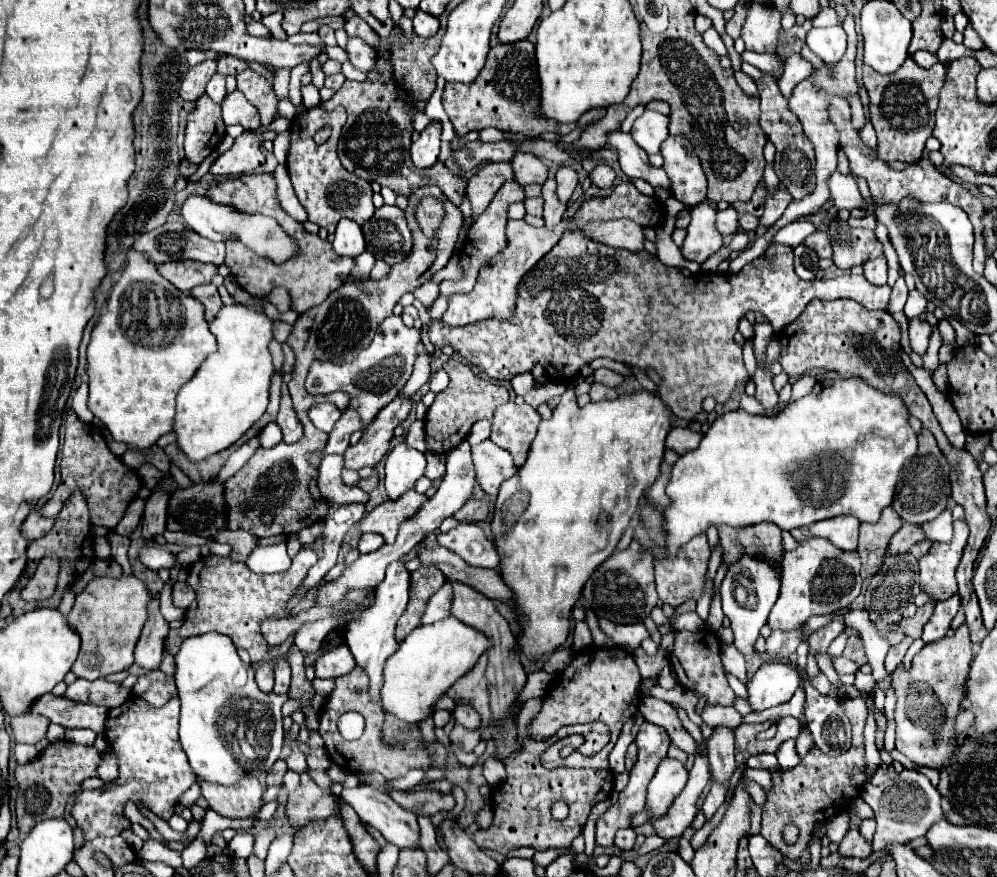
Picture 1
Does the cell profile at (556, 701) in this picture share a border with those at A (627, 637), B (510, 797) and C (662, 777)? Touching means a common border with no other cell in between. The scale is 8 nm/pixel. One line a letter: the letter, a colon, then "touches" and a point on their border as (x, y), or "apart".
A: touches (623, 649)
B: touches (529, 722)
C: apart

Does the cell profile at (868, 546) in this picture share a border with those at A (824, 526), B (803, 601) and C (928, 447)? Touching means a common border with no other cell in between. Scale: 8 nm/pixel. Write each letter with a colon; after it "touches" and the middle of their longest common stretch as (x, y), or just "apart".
A: touches (857, 536)
B: touches (861, 564)
C: touches (897, 512)

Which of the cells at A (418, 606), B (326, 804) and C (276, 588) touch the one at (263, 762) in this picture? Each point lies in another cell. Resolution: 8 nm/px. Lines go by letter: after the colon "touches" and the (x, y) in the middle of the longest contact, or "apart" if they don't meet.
A: apart
B: apart
C: touches (206, 633)

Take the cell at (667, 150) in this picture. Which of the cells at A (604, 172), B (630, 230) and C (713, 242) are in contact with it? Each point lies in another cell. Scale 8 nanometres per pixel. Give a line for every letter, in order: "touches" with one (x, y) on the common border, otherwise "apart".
A: apart
B: apart
C: touches (697, 205)

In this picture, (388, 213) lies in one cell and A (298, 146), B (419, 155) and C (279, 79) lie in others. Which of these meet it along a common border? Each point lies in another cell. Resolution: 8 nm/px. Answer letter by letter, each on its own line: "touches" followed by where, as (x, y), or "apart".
A: touches (370, 218)
B: apart
C: apart

